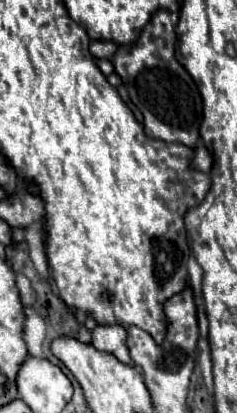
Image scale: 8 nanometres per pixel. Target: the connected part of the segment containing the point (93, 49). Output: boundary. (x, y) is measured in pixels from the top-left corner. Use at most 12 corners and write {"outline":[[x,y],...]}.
{"outline":[[90,41],[90,53],[96,59],[112,59],[116,43]]}

